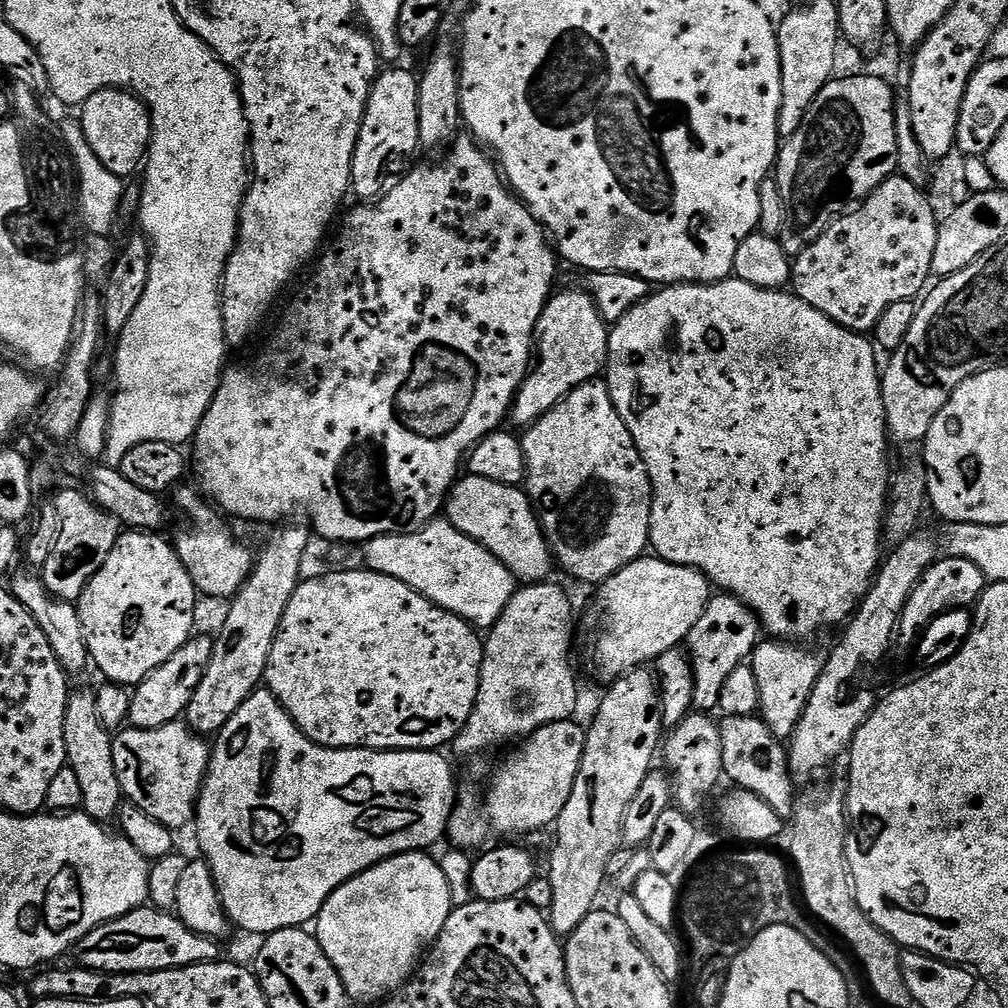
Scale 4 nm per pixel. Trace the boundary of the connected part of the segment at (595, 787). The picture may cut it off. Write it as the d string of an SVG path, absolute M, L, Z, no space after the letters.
M647 667L636 668L633 672L627 672L626 675L620 677L611 685L612 688L600 700L600 709L596 712L596 717L592 720L592 725L586 728L586 750L582 754L582 766L578 770L578 778L574 782L574 790L570 790L570 798L566 802L566 806L561 810L560 816L555 822L554 831L556 831L556 849L552 852L552 873L550 879L552 882L552 907L550 909L550 923L553 932L557 937L567 938L572 932L578 930L578 926L582 922L582 918L586 918L597 907L596 899L600 896L600 887L604 884L604 876L609 875L608 863L612 855L622 846L622 837L624 834L624 819L626 818L626 810L630 810L630 802L634 802L634 794L638 794L638 790L642 786L642 782L653 771L654 764L652 759L657 759L658 749L662 744L662 735L665 731L664 726L664 710L662 707L662 693L658 687L658 680L655 675L648 673Z

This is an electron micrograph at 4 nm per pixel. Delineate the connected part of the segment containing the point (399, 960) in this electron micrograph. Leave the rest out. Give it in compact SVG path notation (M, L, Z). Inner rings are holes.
M427 851L407 852L406 854L392 856L381 864L375 864L370 870L358 874L353 880L346 881L342 886L338 886L338 890L334 890L334 894L330 894L330 898L322 906L320 915L316 917L314 921L316 941L322 946L326 958L330 958L330 962L335 966L340 980L344 984L344 991L347 992L349 1001L356 1002L356 1000L361 1000L364 1004L370 1003L371 1000L383 1002L389 996L399 992L412 979L418 965L421 963L422 957L432 948L436 943L436 939L442 934L442 930L446 926L446 918L454 907L452 895L450 894L450 882L446 882L446 874L442 874L439 859L435 855L433 857L428 855L432 854Z

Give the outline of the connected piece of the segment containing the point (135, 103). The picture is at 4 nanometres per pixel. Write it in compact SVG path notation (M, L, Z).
M103 88L90 97L79 112L78 119L84 128L86 142L90 142L90 150L98 154L102 166L106 166L110 174L132 178L128 176L141 171L148 155L148 146L152 143L152 113L140 97L122 88Z

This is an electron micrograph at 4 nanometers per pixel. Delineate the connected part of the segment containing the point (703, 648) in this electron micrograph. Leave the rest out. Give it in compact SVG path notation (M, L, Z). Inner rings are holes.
M716 594L709 600L702 618L694 622L686 641L686 651L692 661L692 681L694 682L693 705L701 713L712 714L719 709L722 686L726 678L734 674L745 663L744 660L756 651L762 639L762 625L755 612L745 606L737 596Z

